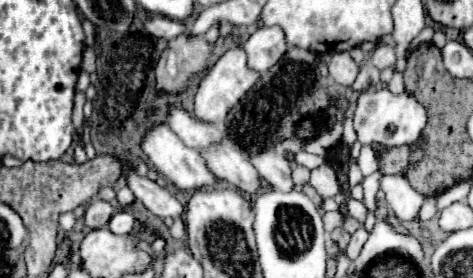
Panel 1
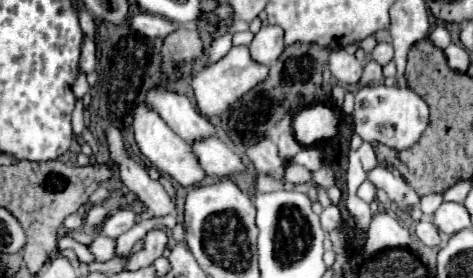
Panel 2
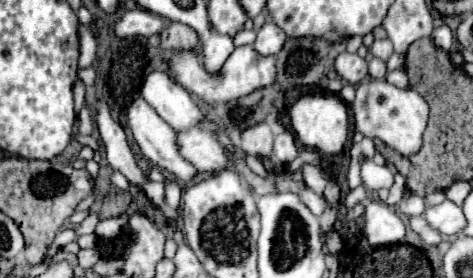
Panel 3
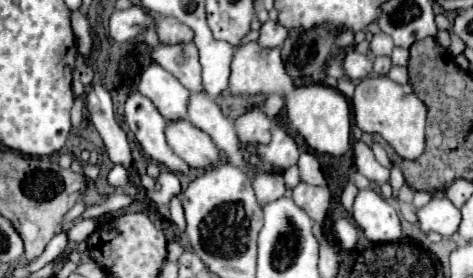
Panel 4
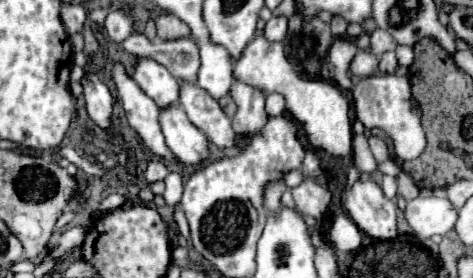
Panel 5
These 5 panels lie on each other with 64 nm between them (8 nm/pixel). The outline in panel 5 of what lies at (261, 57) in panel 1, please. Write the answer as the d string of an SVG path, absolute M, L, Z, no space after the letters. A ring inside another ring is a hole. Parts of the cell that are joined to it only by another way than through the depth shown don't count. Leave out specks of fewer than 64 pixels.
M272 16L266 22L264 34L268 40L284 40L286 32L288 32L288 18L286 16Z

